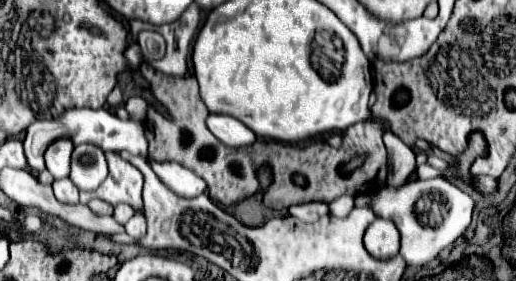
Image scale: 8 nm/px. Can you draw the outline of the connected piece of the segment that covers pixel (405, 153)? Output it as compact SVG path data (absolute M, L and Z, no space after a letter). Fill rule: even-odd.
M389 131L387 135L383 135L383 141L389 151L387 185L403 185L405 181L409 181L411 173L415 173L415 153L397 135Z

